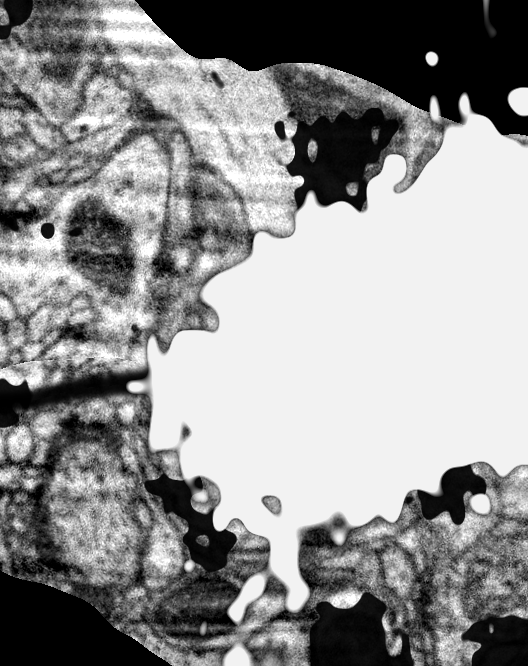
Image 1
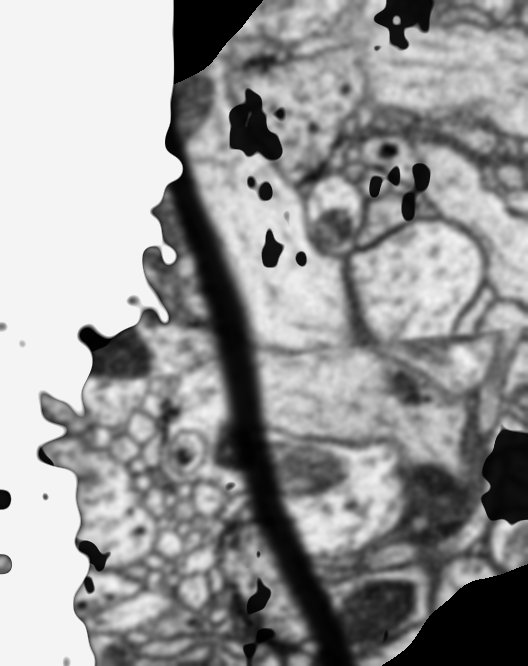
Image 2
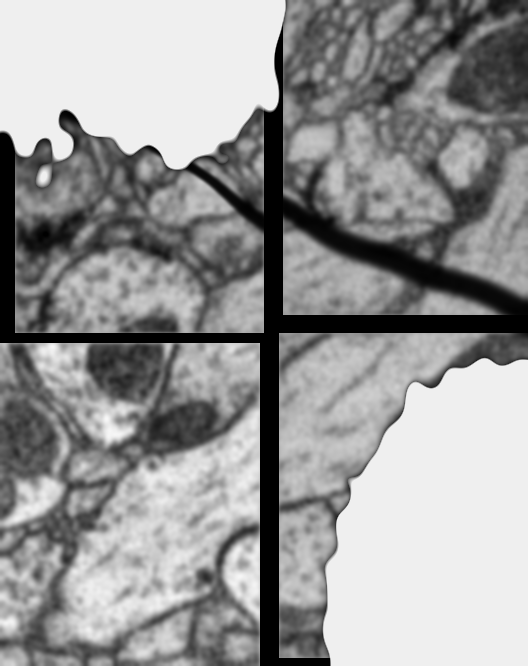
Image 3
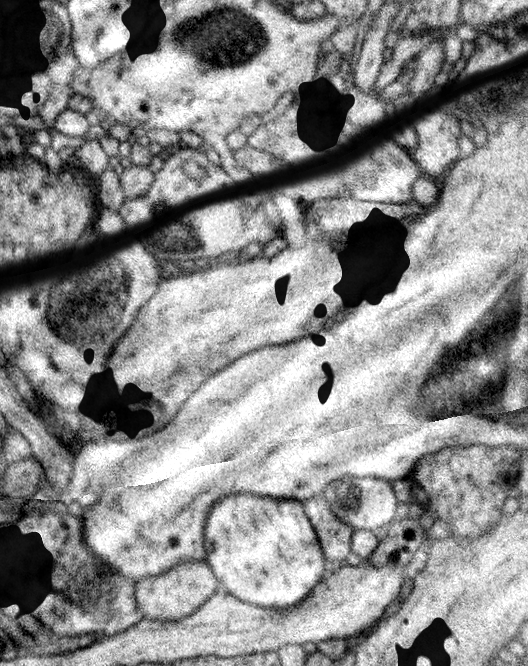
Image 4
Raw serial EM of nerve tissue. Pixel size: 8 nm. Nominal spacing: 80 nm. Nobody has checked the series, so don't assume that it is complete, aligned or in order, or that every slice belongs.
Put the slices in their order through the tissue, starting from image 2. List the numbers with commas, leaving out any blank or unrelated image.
2, 1, 4, 3

